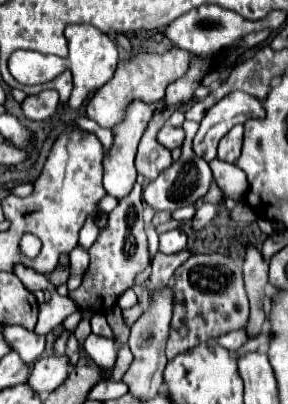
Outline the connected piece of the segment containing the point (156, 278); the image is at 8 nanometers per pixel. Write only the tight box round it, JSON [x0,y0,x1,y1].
[145,249,191,294]

